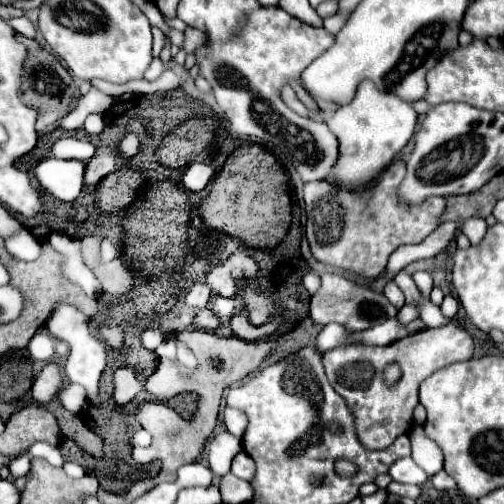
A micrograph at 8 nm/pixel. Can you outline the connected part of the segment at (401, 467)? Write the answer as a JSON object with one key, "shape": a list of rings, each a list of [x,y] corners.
{"shape":[[[400,458],[398,462],[394,462],[394,466],[390,466],[390,476],[402,484],[416,486],[422,486],[428,480],[428,474],[420,466],[416,466],[412,458]]]}

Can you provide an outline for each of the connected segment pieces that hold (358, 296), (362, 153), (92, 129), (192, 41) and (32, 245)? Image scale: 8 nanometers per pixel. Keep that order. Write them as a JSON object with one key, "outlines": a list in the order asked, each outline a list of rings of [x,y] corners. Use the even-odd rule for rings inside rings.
{"outlines":[[[[322,272],[320,280],[322,280],[322,286],[318,288],[318,292],[310,296],[310,316],[318,326],[338,322],[352,332],[360,332],[360,330],[368,330],[374,324],[382,324],[388,318],[394,318],[398,314],[398,308],[394,308],[388,302],[388,298],[384,298],[384,294],[356,286],[352,280],[348,280],[342,274]]],[[[364,80],[358,86],[356,96],[348,104],[340,106],[326,122],[342,146],[342,158],[338,158],[338,166],[334,166],[330,176],[336,176],[336,182],[350,186],[350,190],[360,190],[362,186],[374,182],[412,138],[416,118],[418,114],[412,104],[400,100],[392,92],[380,92],[374,82]]],[[[90,114],[86,118],[86,132],[88,134],[100,134],[104,130],[104,122],[102,122],[102,116],[100,114]]],[[[191,27],[185,31],[184,39],[186,53],[193,53],[198,47],[203,46],[208,41],[205,33]]],[[[22,230],[20,234],[6,238],[6,248],[20,260],[36,260],[42,254],[42,244],[30,234],[30,230]]]]}

